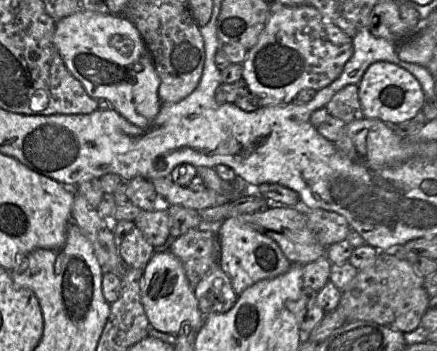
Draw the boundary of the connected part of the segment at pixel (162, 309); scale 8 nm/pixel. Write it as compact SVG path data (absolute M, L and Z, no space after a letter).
M170 251L155 252L143 269L141 279L141 301L149 320L150 328L169 334L178 334L183 326L190 326L196 332L202 327L205 315L198 306L194 289L191 287L181 261Z

